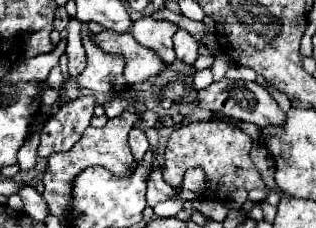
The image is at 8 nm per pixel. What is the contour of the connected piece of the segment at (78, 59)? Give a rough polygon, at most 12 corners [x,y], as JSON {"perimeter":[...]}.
{"perimeter":[[67,21],[69,73],[77,77],[85,69],[81,23]]}

